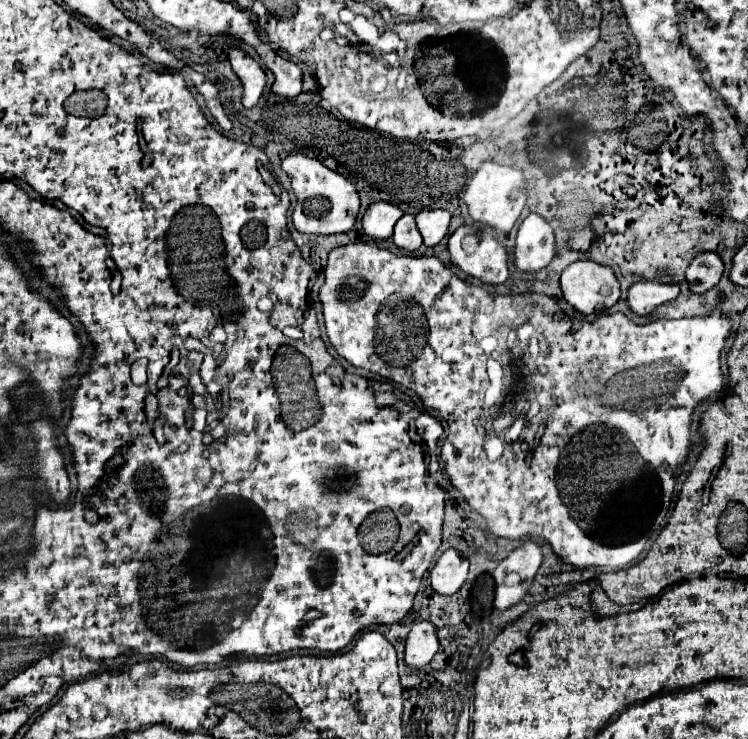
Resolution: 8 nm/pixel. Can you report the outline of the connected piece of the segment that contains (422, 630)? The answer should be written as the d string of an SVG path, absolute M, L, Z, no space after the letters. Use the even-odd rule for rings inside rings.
M418 620L406 638L406 664L422 670L434 658L438 648L440 644L436 638L436 628L430 622Z

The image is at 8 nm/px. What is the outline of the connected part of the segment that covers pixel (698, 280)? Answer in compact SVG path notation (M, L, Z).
M702 252L694 258L690 268L686 270L688 284L692 292L706 292L714 288L724 274L724 262L716 252Z

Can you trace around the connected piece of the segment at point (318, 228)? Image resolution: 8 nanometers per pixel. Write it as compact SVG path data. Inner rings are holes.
M292 154L282 162L282 170L290 176L294 194L298 198L296 210L292 214L294 226L304 234L336 234L348 232L360 208L360 196L356 186L342 174L326 168L320 160L308 158L304 154Z

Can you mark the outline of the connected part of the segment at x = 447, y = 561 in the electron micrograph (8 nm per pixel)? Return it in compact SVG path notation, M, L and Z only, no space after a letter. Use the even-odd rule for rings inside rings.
M450 548L438 558L436 566L432 568L430 584L434 592L442 596L452 596L466 582L466 574L468 574L468 558L458 550Z

